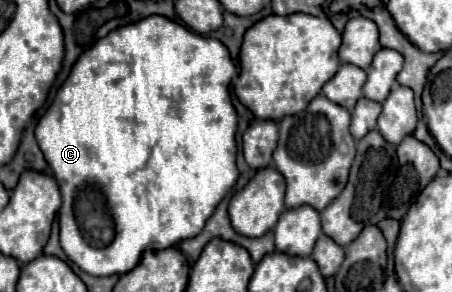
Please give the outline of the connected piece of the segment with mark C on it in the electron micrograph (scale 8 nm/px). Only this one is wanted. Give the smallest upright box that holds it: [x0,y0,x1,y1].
[35,16,237,276]

